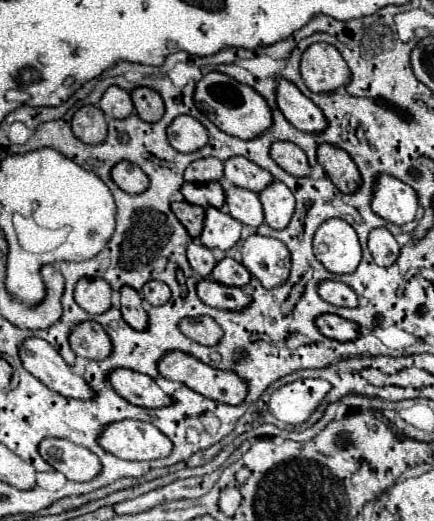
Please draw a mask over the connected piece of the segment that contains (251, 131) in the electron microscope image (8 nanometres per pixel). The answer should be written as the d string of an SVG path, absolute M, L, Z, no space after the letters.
M209 73L201 81L197 81L195 89L195 103L199 111L205 113L221 131L239 137L239 139L255 139L265 133L273 125L273 115L267 101L249 85L243 85L223 73Z

